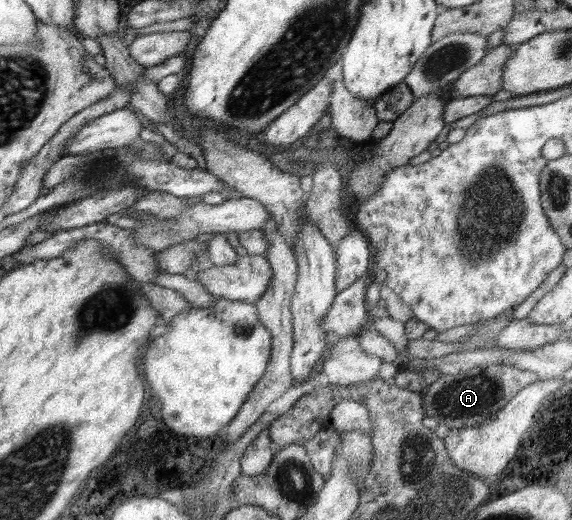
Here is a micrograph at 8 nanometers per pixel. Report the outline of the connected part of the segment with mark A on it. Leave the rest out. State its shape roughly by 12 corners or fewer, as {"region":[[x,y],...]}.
{"region":[[511,364],[441,374],[425,416],[478,428],[536,380]]}

